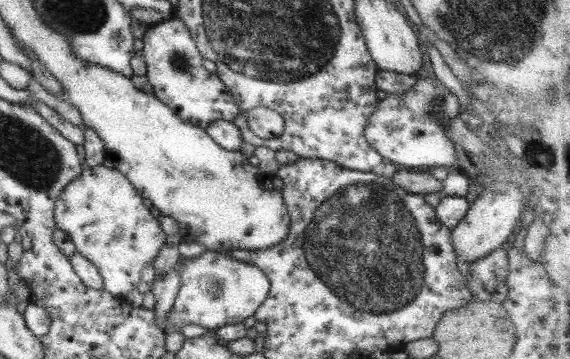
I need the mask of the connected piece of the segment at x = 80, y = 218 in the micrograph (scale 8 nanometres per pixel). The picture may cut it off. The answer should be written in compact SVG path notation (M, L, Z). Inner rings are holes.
M102 164L83 168L77 178L61 191L54 204L54 227L63 230L74 244L75 250L95 266L101 275L102 289L111 296L121 298L125 298L139 284L143 266L152 264L164 245L166 236L158 220L153 218L149 208L143 205L142 196L131 186L130 181L118 170Z

